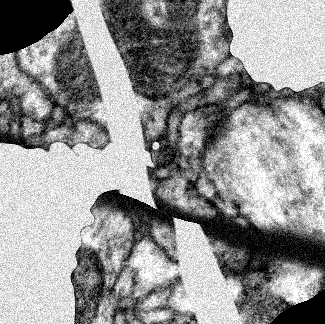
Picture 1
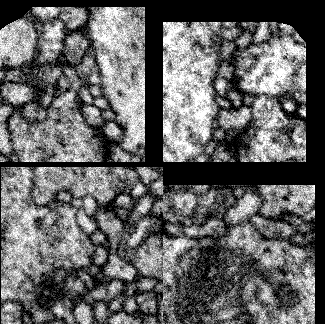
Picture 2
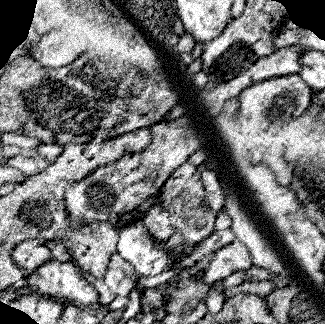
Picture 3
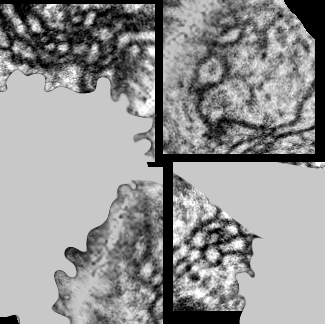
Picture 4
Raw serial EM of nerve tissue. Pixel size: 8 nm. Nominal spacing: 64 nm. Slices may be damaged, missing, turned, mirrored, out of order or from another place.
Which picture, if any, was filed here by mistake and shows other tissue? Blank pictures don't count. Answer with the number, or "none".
3

